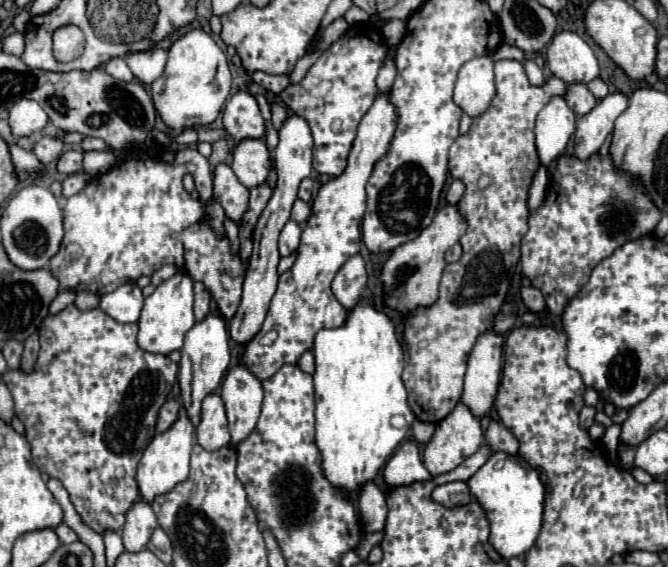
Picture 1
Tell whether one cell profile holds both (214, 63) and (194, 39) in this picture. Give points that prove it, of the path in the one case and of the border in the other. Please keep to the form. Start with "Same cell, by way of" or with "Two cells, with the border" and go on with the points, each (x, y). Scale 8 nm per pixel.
Same cell, by way of (207, 52)

